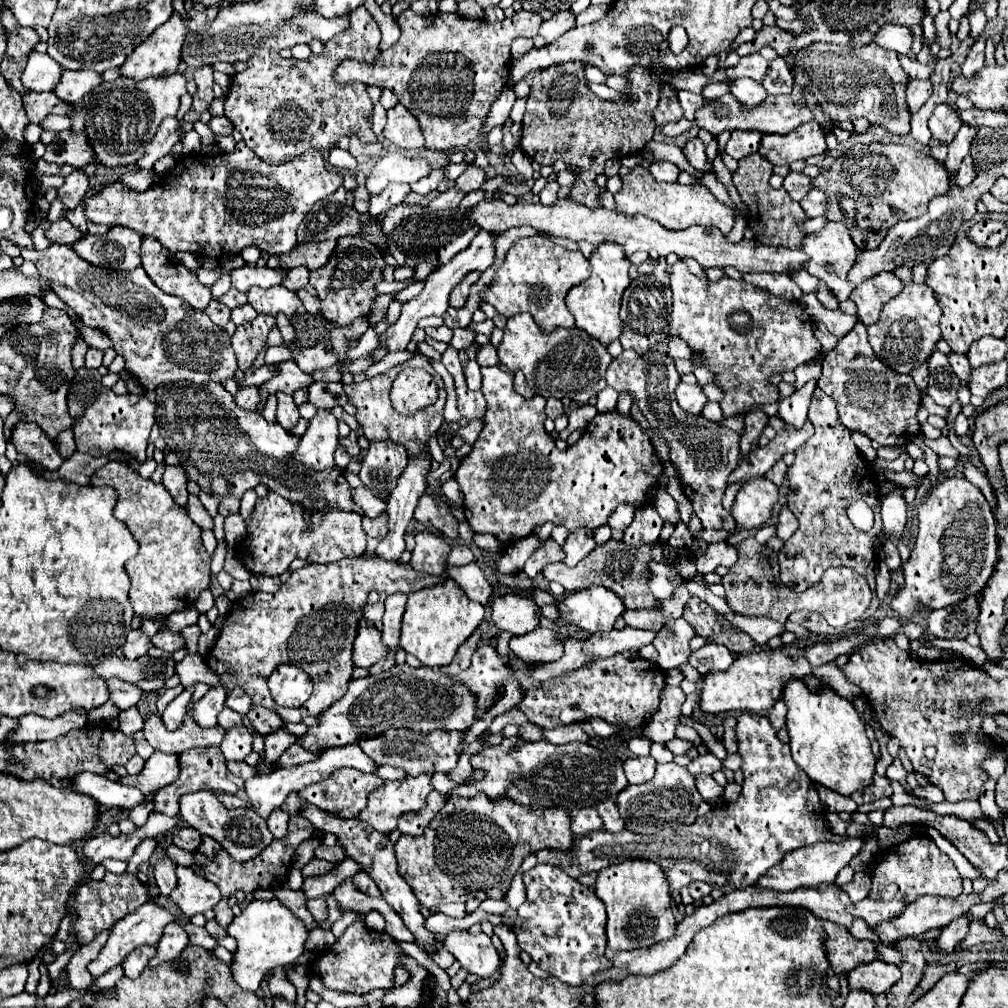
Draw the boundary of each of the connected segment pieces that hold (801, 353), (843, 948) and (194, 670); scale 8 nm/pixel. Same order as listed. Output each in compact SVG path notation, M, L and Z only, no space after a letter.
M676 261L676 265L672 267L670 291L672 311L668 335L684 339L688 347L704 359L702 365L716 375L714 385L724 389L724 397L720 401L724 417L736 417L742 413L750 413L764 403L774 403L778 399L778 391L772 391L770 375L774 371L794 371L798 365L812 361L814 355L820 351L820 343L812 333L812 319L804 313L798 301L784 301L764 289L752 287L742 279L734 281L730 277L722 277L716 283L700 281L688 271L684 261Z
M824 921L824 931L824 951L828 953L830 969L834 971L834 975L827 978L827 985L840 992L839 976L868 961L874 961L878 957L878 951L872 941L858 941L848 933L848 929L836 927L832 925L832 921Z
M188 655L184 657L180 663L176 663L176 673L180 677L180 683L182 683L182 689L188 689L190 685L198 683L198 681L204 681L208 685L218 685L218 677L216 673L206 665L204 657L202 655Z

